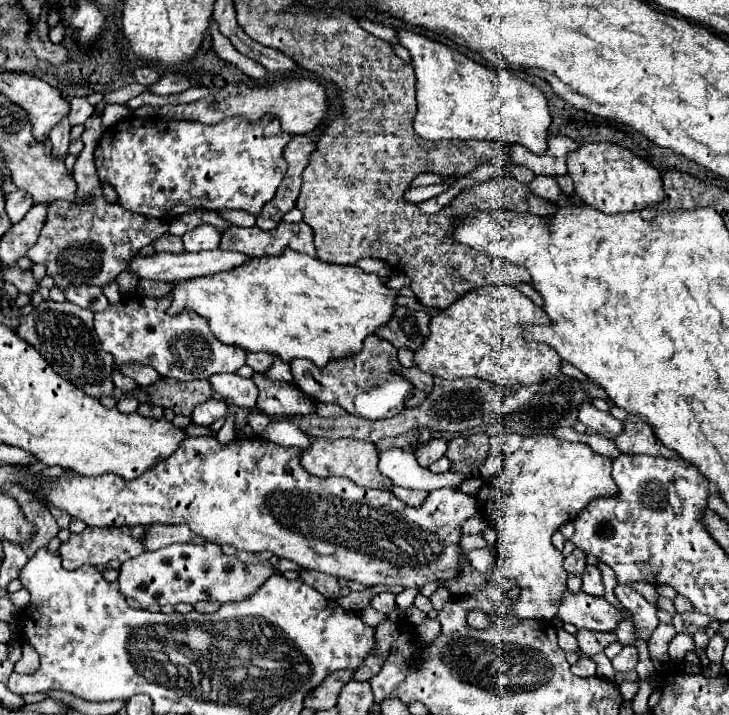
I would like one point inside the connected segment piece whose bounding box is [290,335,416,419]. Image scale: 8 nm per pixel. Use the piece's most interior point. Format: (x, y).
(369, 384)

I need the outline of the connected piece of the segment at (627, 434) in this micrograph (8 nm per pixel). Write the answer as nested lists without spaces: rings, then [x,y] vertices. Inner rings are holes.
[[[628,415],[628,419],[624,421],[624,433],[620,437],[616,437],[614,443],[622,453],[630,453],[630,455],[652,455],[652,457],[664,457],[664,459],[680,459],[676,453],[672,453],[668,447],[664,447],[658,441],[654,427],[636,415]]]

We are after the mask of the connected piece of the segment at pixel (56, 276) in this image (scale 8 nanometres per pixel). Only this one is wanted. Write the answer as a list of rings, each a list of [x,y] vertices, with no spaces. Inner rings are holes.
[[[90,117],[86,121],[86,131],[82,133],[82,143],[84,149],[80,153],[80,157],[76,159],[74,165],[74,181],[78,185],[76,189],[76,203],[70,201],[52,201],[48,203],[48,215],[44,221],[44,227],[40,231],[40,237],[36,241],[36,245],[32,245],[26,253],[26,257],[32,263],[40,263],[46,267],[46,275],[50,279],[54,279],[54,285],[60,287],[62,291],[66,291],[68,287],[80,287],[80,285],[94,285],[94,287],[106,287],[108,283],[112,283],[126,267],[132,255],[138,255],[138,251],[144,245],[150,245],[156,237],[168,233],[168,221],[166,219],[156,219],[156,217],[140,217],[138,213],[126,211],[122,205],[118,203],[108,203],[102,191],[102,183],[96,177],[96,167],[92,161],[92,153],[96,149],[96,143],[100,139],[100,135],[104,133],[104,125],[100,121],[100,117]]]

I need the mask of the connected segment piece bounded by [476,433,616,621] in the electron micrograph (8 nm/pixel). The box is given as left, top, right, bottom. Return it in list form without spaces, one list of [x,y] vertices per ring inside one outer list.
[[[502,433],[490,439],[490,451],[488,455],[502,455],[504,457],[504,467],[496,477],[486,479],[484,487],[478,493],[480,505],[486,503],[488,497],[494,497],[500,505],[500,517],[496,519],[494,527],[500,535],[500,545],[496,546],[496,560],[500,567],[500,575],[492,575],[490,579],[512,579],[520,587],[520,597],[518,599],[508,599],[506,595],[502,597],[502,605],[510,611],[514,611],[516,617],[522,619],[544,619],[550,621],[556,615],[556,605],[560,601],[560,591],[566,589],[566,571],[562,567],[564,555],[558,551],[550,537],[554,531],[558,531],[562,525],[568,521],[574,521],[578,513],[592,503],[598,497],[608,497],[616,493],[616,483],[612,479],[612,459],[606,455],[598,455],[590,449],[586,443],[572,443],[572,441],[562,441],[552,435],[510,435]]]

